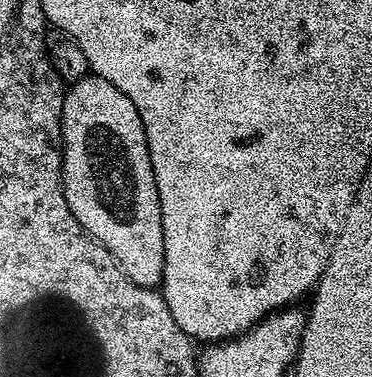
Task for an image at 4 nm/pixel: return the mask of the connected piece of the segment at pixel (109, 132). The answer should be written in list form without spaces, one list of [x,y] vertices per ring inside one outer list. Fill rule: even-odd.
[[[85,74],[68,84],[61,110],[61,188],[67,209],[96,243],[117,260],[125,276],[140,287],[156,288],[161,282],[163,253],[163,217],[159,205],[159,189],[151,169],[151,153],[147,149],[147,133],[139,117],[139,109],[131,100],[103,77]]]

